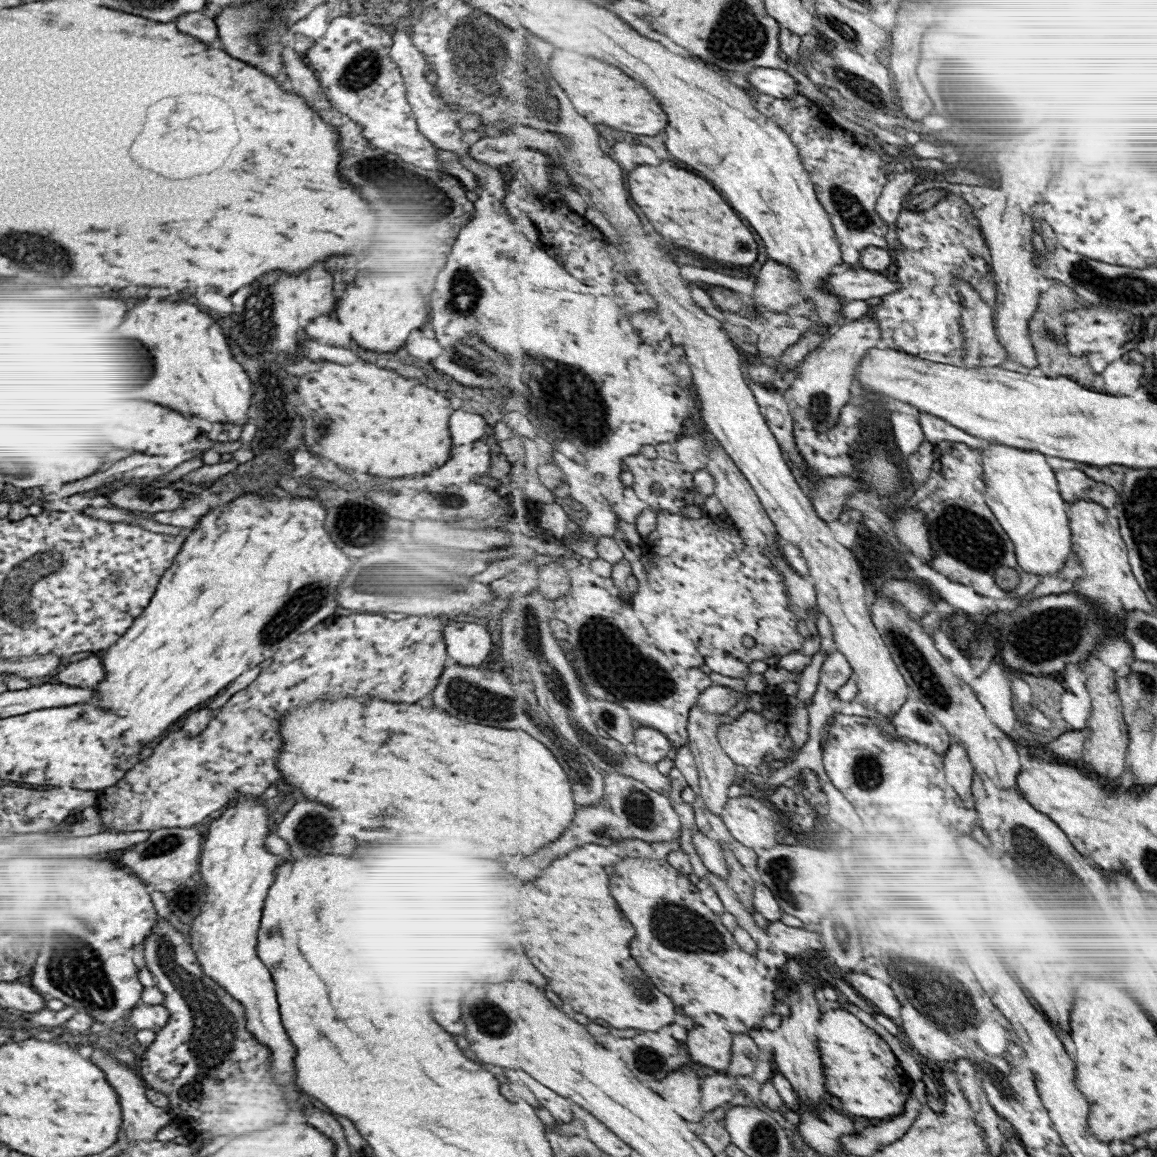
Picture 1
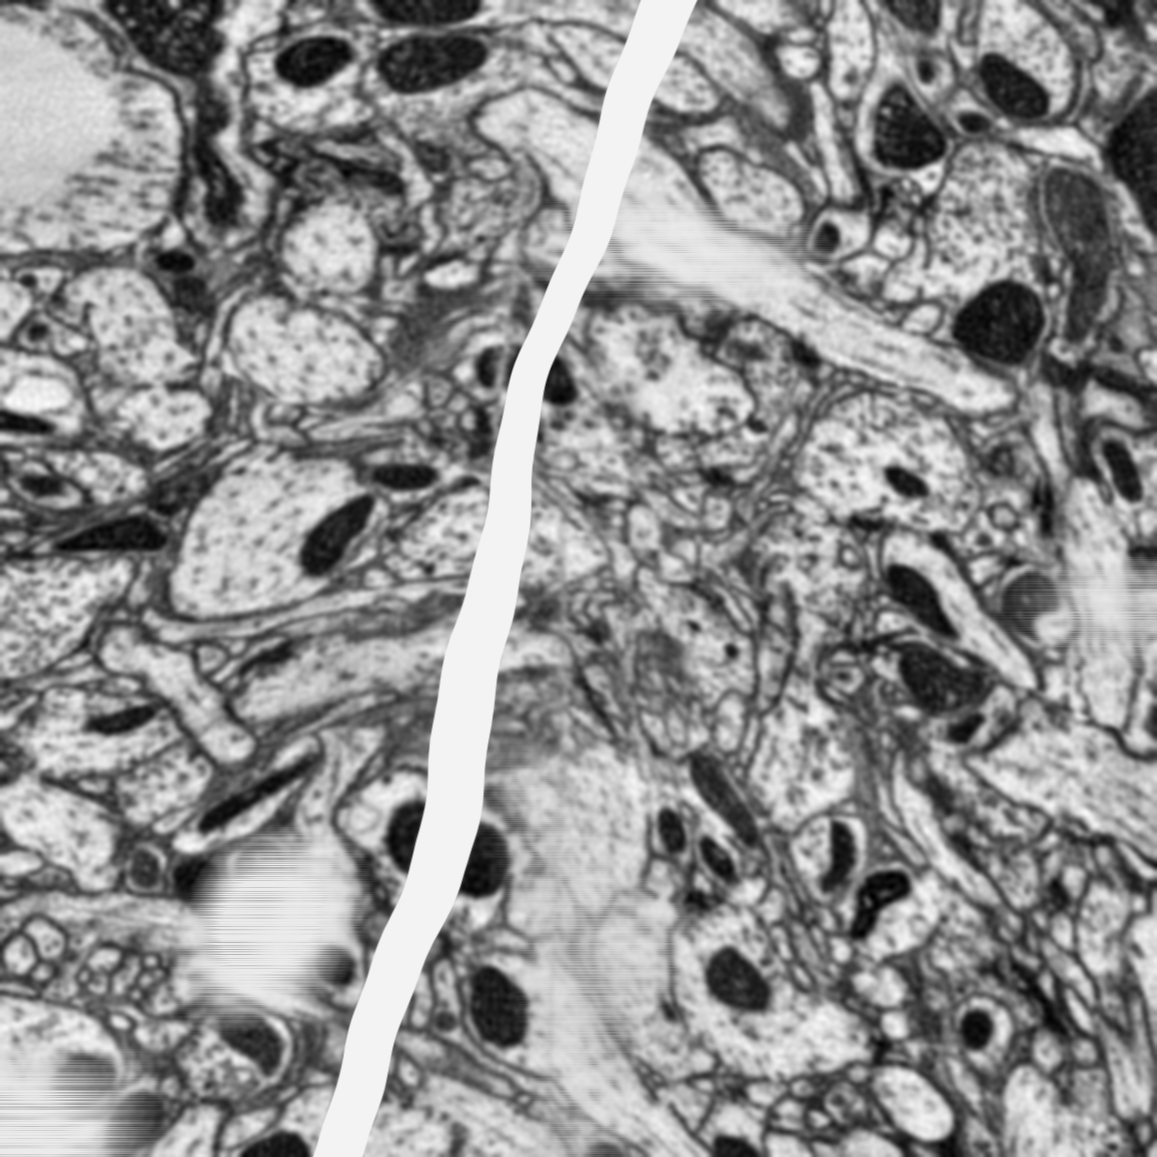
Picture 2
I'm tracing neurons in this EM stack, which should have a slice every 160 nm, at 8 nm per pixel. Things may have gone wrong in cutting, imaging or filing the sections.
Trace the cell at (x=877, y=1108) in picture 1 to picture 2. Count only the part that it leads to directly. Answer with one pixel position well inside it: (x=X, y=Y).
(x=916, y=1107)

